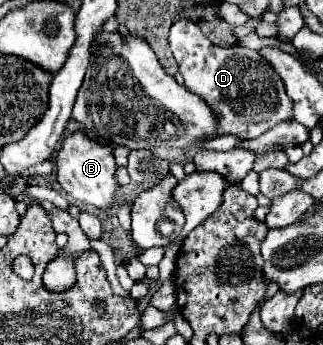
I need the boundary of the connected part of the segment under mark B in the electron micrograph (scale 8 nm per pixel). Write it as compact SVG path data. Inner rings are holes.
M84 132L68 134L60 148L56 150L56 178L66 194L70 194L74 200L92 204L100 210L108 210L114 202L114 192L118 188L118 182L114 178L116 162L112 156L110 144L100 144L92 138L88 138Z

